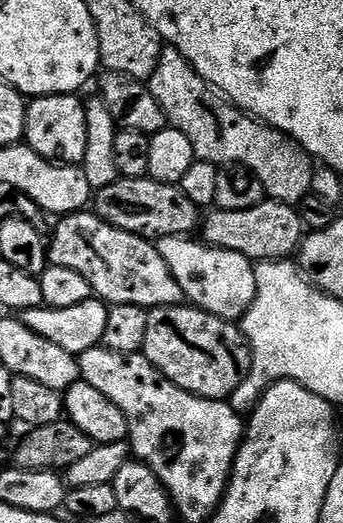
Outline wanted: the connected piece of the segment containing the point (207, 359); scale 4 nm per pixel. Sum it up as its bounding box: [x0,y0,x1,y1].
[142,303,250,401]

